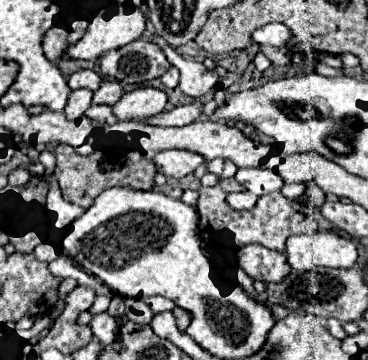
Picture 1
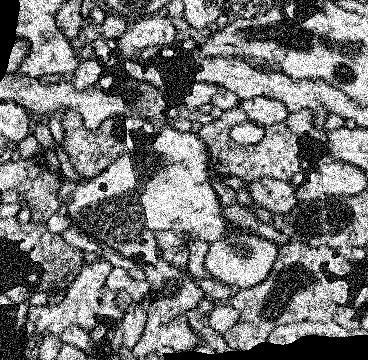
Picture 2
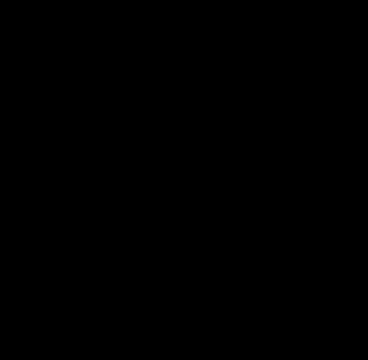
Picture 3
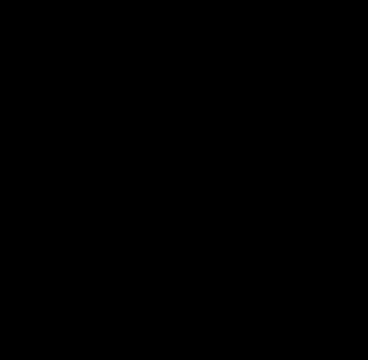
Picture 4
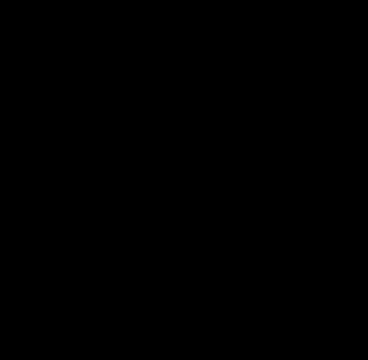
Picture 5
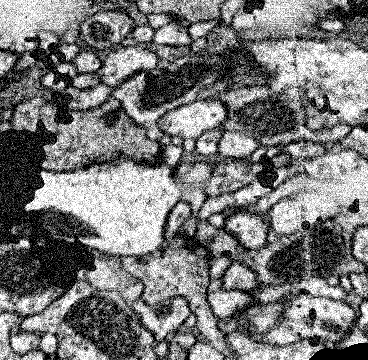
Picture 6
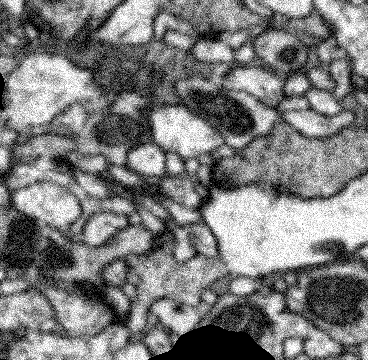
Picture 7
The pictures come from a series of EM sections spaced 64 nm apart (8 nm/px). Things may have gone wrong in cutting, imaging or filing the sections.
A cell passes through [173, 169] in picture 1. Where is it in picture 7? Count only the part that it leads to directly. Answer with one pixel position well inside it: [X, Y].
[174, 129]

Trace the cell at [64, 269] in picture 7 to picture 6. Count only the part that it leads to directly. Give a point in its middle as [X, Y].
[321, 251]

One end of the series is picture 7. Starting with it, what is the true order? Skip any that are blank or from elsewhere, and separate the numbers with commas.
7, 6, 2, 1

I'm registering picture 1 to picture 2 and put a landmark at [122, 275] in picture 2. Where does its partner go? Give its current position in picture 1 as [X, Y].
[104, 305]

